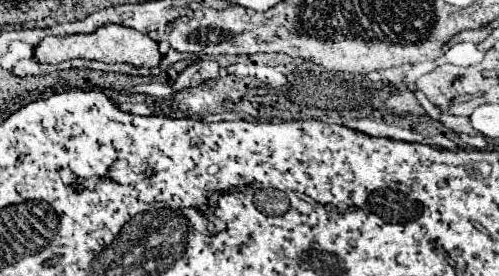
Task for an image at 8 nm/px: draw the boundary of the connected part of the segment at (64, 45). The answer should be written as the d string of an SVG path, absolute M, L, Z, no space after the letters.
M117 24L101 26L93 34L73 34L73 36L63 36L63 38L47 36L41 44L37 44L33 56L41 64L59 64L65 60L83 58L83 60L97 60L97 62L105 62L105 64L127 62L131 66L155 68L161 62L157 42L153 42L147 34L141 34L133 28L125 28L125 26L117 26Z

